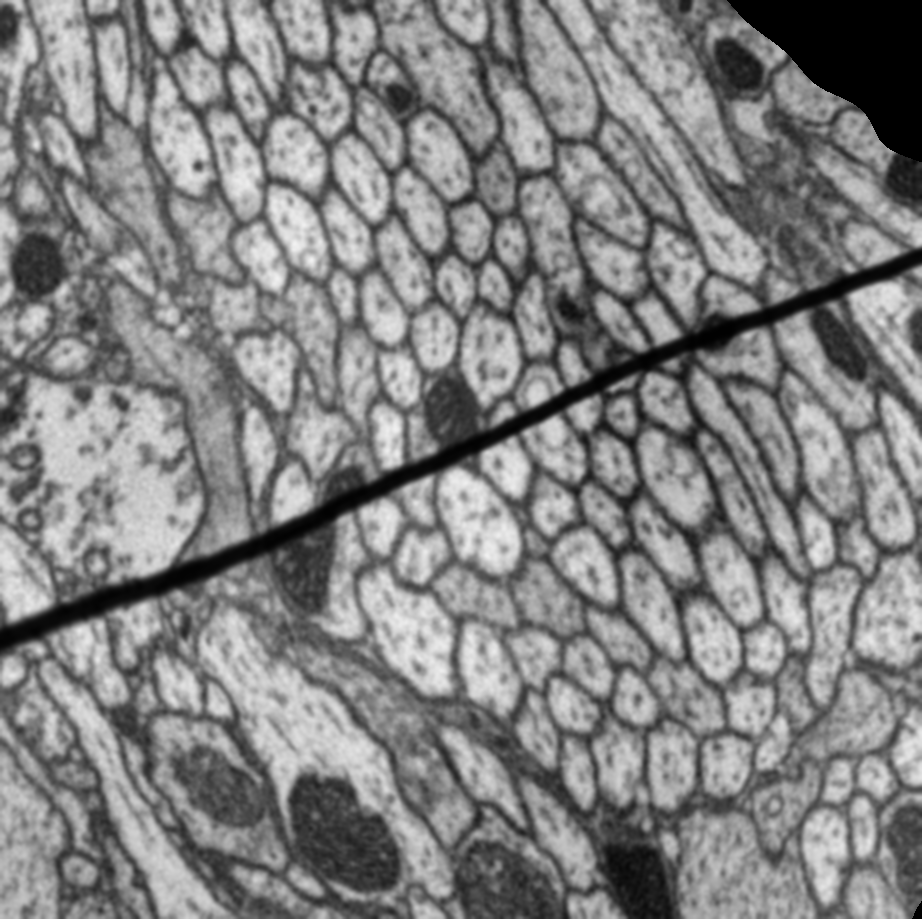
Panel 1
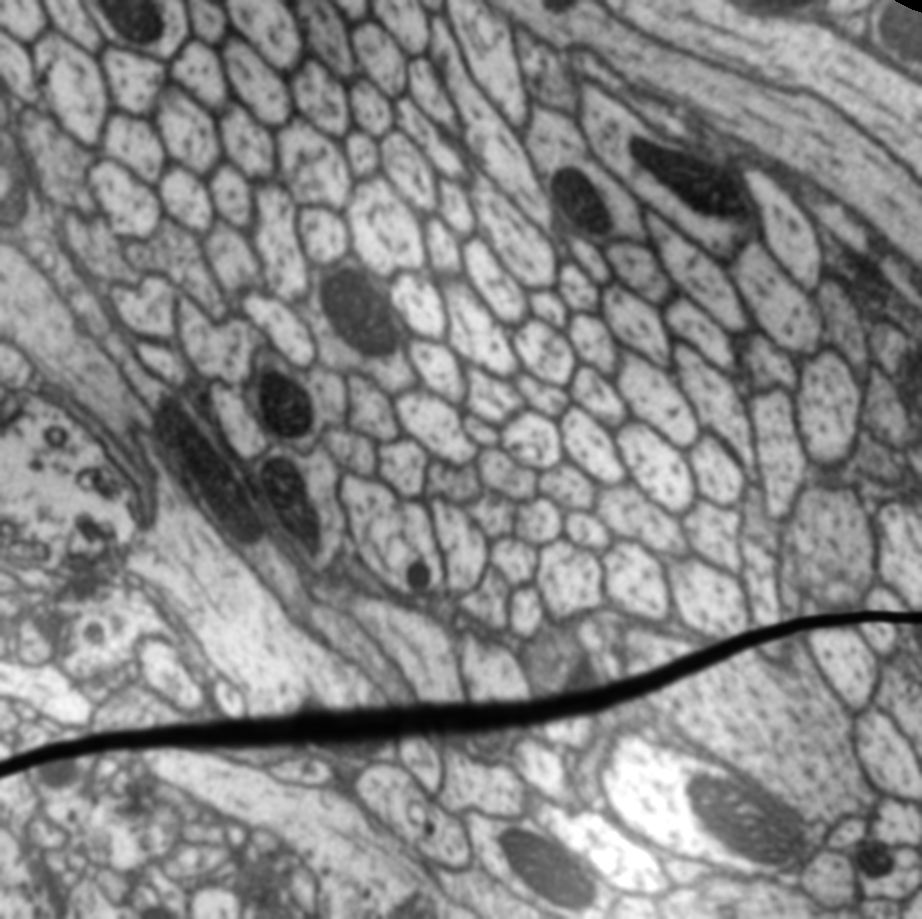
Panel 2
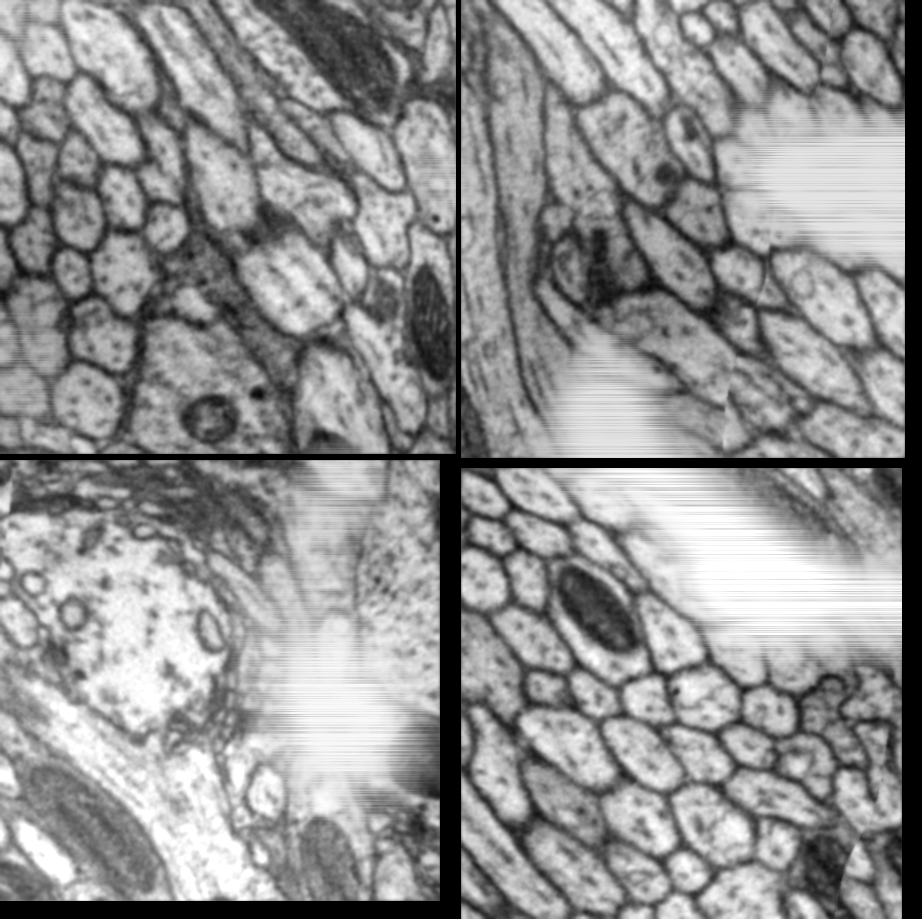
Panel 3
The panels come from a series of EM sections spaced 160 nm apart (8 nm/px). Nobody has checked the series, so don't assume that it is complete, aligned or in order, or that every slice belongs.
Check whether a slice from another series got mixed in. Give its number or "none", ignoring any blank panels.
none

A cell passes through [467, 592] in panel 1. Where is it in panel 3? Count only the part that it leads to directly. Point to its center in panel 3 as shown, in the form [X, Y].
[45, 115]

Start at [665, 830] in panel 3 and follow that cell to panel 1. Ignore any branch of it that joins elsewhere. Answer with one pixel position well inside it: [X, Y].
[471, 223]

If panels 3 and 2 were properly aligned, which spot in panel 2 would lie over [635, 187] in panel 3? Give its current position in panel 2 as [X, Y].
[585, 167]

